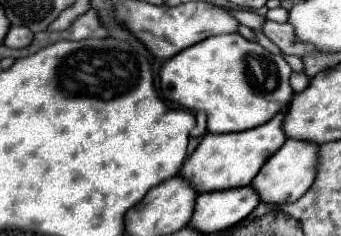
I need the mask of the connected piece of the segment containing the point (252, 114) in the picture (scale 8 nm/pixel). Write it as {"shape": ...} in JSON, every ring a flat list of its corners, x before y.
{"shape":[[232,33,232,35,216,35,210,39,204,39,180,51,180,55,168,59,160,69,160,87,166,99,176,101,190,111,206,111,210,133,228,133,228,131,232,133,232,131,246,131,246,129,264,125,276,113,288,107,294,95,288,83,290,73,292,69,282,55,272,55,260,43,246,41,240,33]]}

